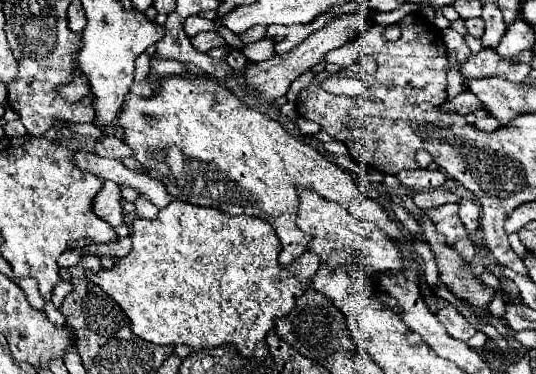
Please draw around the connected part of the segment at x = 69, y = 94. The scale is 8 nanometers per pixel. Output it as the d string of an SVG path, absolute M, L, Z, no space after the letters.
M76 71L76 79L74 83L70 85L64 85L62 89L58 89L62 93L62 97L66 97L66 101L80 101L86 93L88 93L88 81L86 81L86 75L80 71Z

